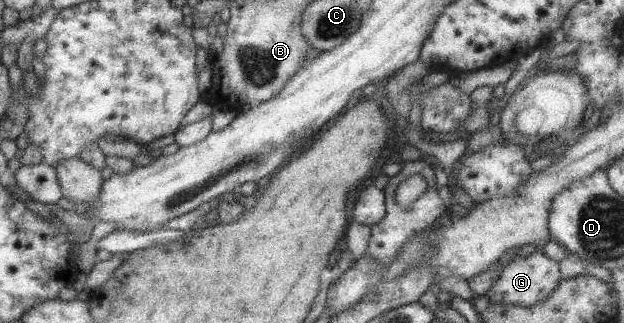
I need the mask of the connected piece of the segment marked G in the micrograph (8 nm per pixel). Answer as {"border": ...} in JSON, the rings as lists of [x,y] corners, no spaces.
{"border":[[[535,251],[526,256],[516,255],[513,259],[500,266],[499,277],[484,294],[491,303],[531,306],[547,298],[553,292],[559,280],[561,280],[559,262],[549,259],[540,251]]]}

